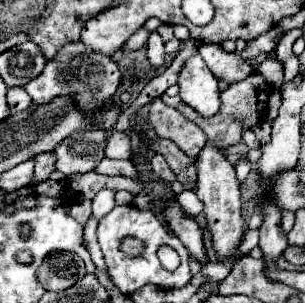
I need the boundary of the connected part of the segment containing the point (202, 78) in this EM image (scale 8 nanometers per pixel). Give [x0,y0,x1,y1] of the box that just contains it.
[179,53,219,117]

